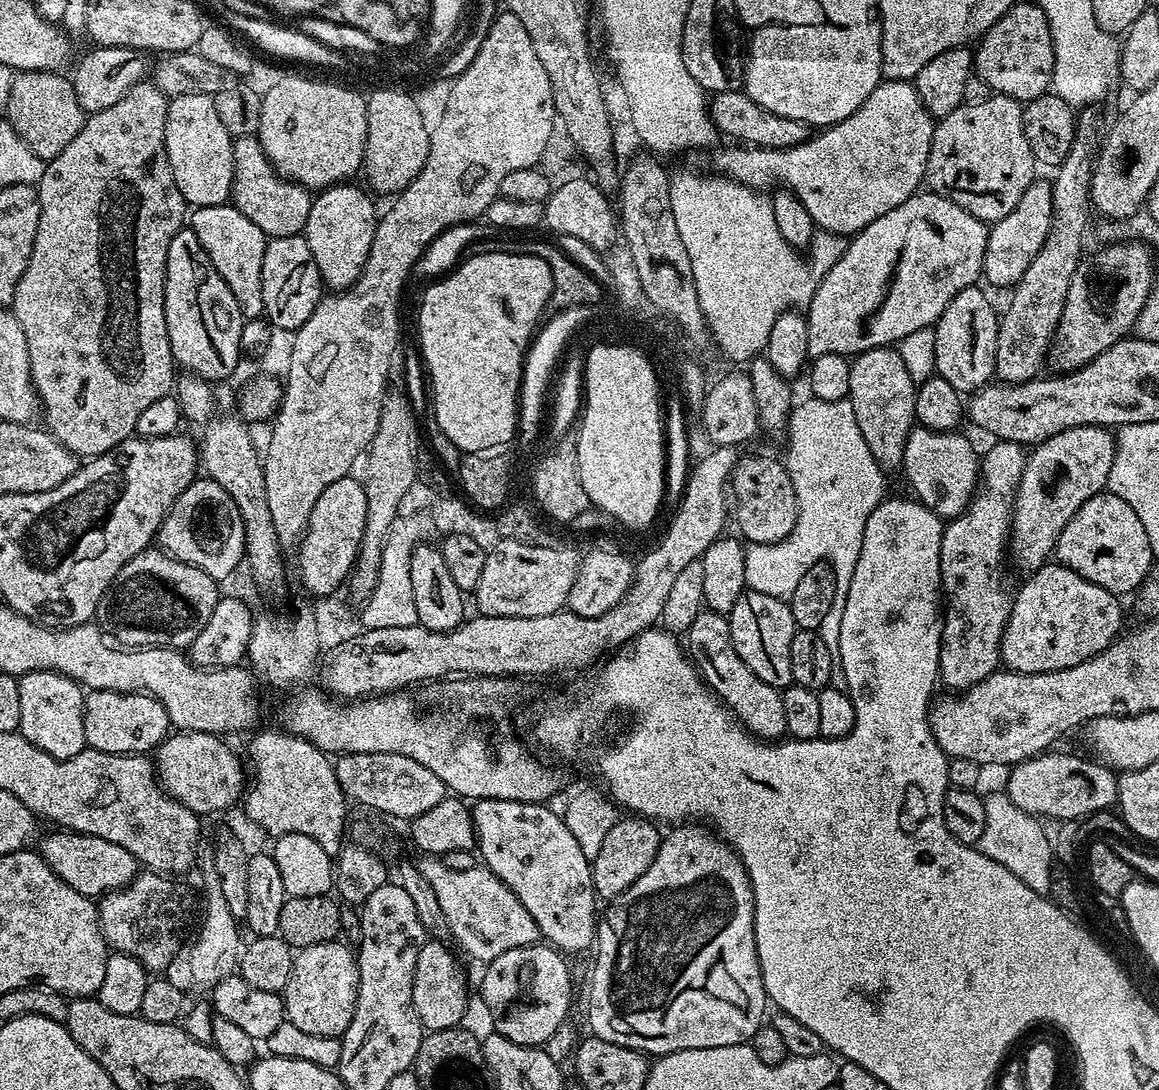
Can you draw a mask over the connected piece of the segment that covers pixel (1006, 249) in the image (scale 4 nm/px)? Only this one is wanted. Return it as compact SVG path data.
M1037 178L1030 186L1026 186L1026 194L1018 198L1018 206L1006 214L1006 218L995 221L989 227L986 238L986 254L984 255L983 279L989 280L996 288L1011 289L1026 274L1026 266L1034 262L1038 250L1046 242L1046 234L1050 234L1050 222L1054 214L1054 194L1051 183L1047 179Z

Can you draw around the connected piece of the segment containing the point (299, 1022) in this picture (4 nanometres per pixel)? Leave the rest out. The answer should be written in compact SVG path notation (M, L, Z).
M339 939L330 942L318 942L318 946L306 946L295 953L292 973L282 991L287 1023L299 1026L310 1034L343 1037L344 1031L350 1026L350 1018L354 1018L360 975L356 965L356 952L340 943Z

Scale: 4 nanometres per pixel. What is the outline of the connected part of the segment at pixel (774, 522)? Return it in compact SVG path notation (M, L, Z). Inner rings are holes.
M744 456L736 461L736 468L732 471L730 481L730 500L734 505L734 520L740 527L739 535L748 544L776 544L784 540L794 530L798 516L798 498L794 494L794 482L790 482L790 474L783 463L771 460L768 456Z

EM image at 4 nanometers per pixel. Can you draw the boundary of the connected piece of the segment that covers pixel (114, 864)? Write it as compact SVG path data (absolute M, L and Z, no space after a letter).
M52 830L44 841L38 844L40 857L66 882L66 886L74 886L78 894L103 898L110 892L116 892L124 888L141 871L142 865L123 846L117 846L115 842L106 842L106 838L97 836L83 836L81 832L69 832L67 830Z

